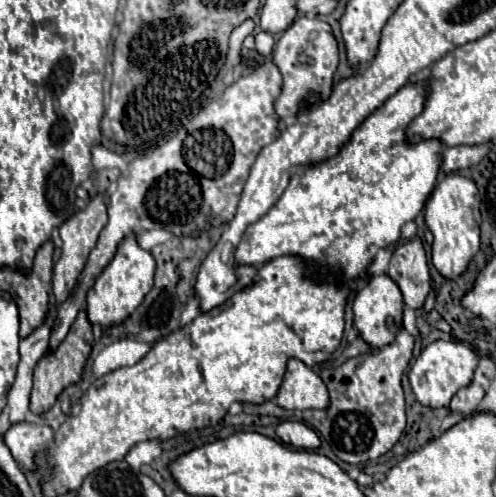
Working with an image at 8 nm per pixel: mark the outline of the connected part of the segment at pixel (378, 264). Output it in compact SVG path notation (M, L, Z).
M380 249L371 265L368 266L367 272L371 275L380 275L387 272L392 252L388 249Z

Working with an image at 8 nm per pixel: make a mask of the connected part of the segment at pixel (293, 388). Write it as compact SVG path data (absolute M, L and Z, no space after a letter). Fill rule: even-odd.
M296 358L288 360L288 370L278 390L276 402L280 408L288 410L324 410L330 404L328 388L324 386L322 378Z

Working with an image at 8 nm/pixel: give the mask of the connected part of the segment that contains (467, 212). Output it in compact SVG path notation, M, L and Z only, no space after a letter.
M450 174L438 180L432 196L426 202L426 224L434 236L432 240L432 264L448 280L462 276L480 248L480 194L472 180Z

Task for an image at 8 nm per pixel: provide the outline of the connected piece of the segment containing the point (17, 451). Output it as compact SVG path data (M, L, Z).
M20 422L14 424L4 434L4 444L12 452L14 460L24 472L36 470L36 454L48 448L48 444L54 440L54 432L48 426L40 426L34 422Z

